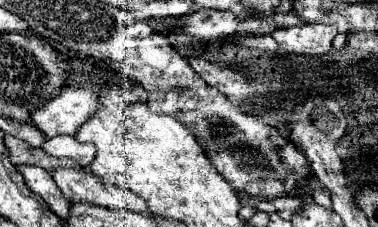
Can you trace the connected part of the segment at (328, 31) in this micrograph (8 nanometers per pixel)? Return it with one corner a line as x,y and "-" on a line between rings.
306,24
300,28
280,28
272,34
278,48
296,56
322,56
332,48
336,26
332,24

